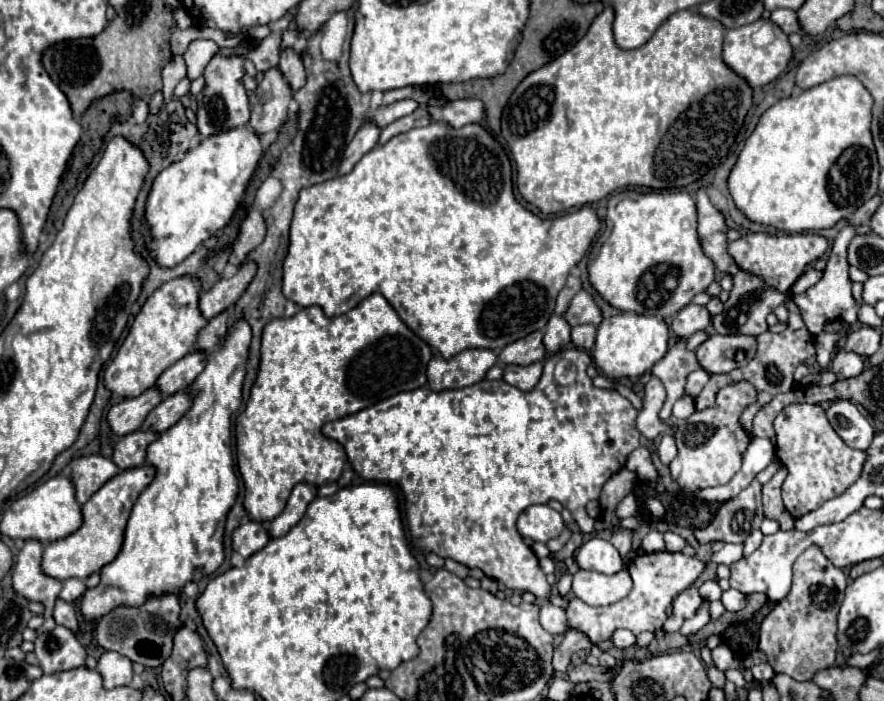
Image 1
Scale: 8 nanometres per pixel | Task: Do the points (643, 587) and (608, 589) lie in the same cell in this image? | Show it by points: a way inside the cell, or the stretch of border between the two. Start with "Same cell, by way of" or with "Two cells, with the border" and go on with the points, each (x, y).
Two cells, with the border (570, 597), (577, 597), (584, 601), (584, 603), (594, 607), (617, 603), (620, 599), (627, 597), (633, 587), (632, 578), (627, 570)

